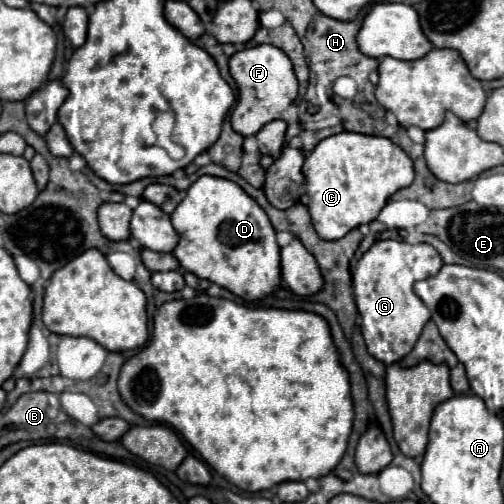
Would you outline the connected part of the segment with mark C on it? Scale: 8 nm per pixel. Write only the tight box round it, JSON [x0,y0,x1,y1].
[304,131,414,241]

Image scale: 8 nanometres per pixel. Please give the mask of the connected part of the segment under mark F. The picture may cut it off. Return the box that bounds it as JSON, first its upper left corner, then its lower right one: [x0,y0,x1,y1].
[230,43,298,137]

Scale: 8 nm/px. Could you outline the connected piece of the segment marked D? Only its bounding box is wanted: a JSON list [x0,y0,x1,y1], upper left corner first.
[170,175,280,301]

